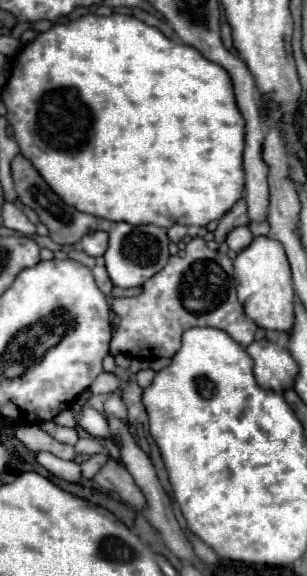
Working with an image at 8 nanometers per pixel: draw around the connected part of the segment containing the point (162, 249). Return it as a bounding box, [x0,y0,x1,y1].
[104,223,170,287]

